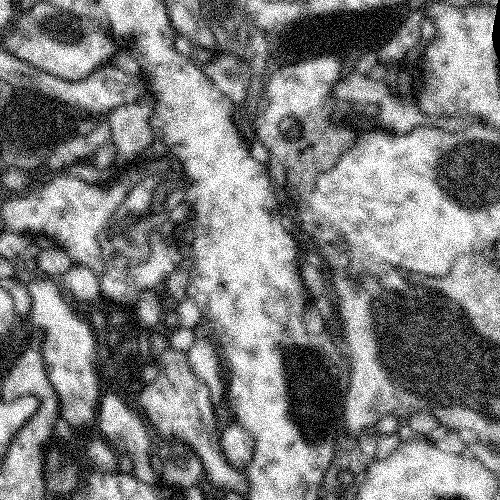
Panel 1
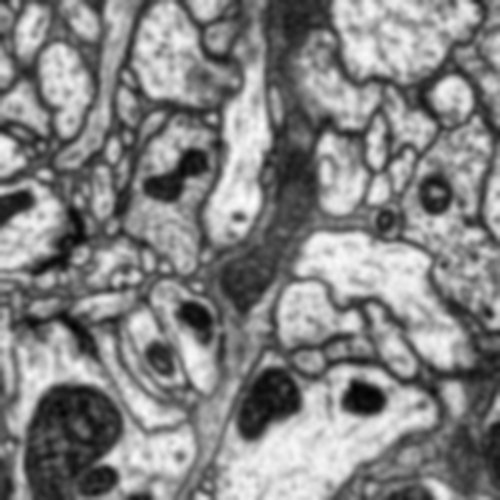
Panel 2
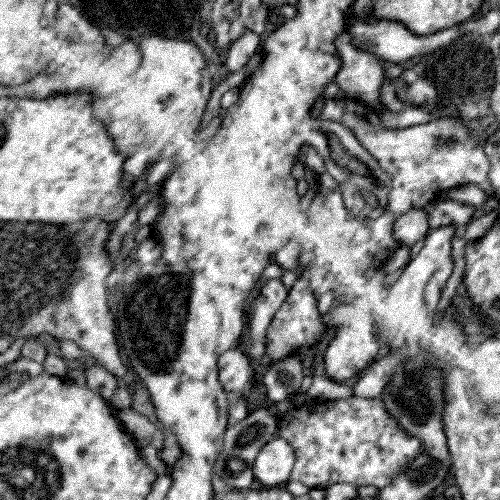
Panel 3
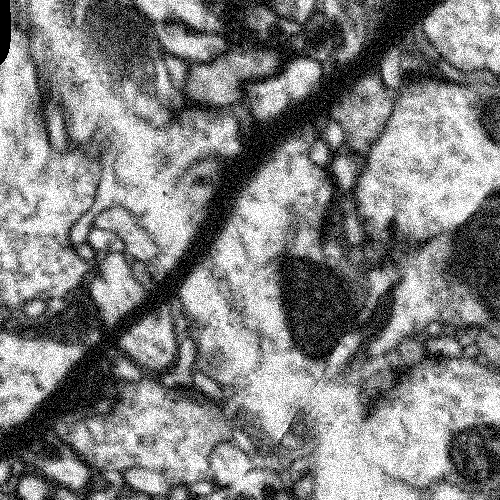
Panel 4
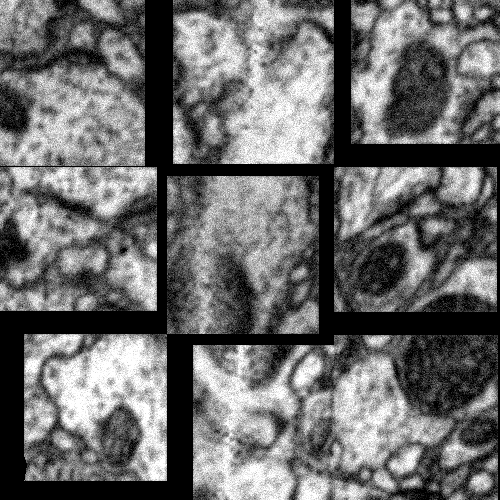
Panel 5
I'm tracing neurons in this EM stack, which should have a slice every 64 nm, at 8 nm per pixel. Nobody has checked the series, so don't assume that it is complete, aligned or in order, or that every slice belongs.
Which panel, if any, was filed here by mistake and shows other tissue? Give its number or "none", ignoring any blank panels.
2

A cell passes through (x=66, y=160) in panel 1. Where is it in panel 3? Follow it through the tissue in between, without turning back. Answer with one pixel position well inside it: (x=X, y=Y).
(x=420, y=93)

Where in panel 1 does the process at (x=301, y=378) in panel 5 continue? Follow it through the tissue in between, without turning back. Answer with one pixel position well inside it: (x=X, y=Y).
(x=237, y=446)

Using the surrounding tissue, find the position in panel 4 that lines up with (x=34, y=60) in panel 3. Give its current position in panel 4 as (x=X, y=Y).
(x=446, y=38)

